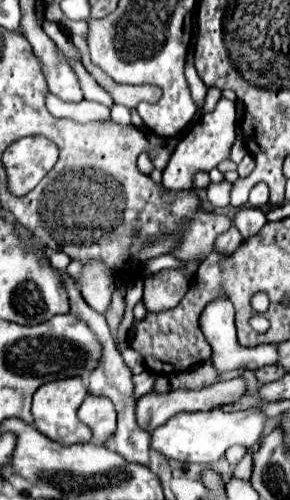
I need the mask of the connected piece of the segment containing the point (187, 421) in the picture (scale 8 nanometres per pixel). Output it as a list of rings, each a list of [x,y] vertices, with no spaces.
[[[246,409],[246,411],[184,411],[170,417],[164,425],[150,431],[150,447],[158,453],[162,453],[166,459],[182,461],[182,463],[202,463],[210,465],[218,461],[224,451],[232,445],[244,445],[252,447],[260,435],[266,431],[268,417],[258,409]]]

